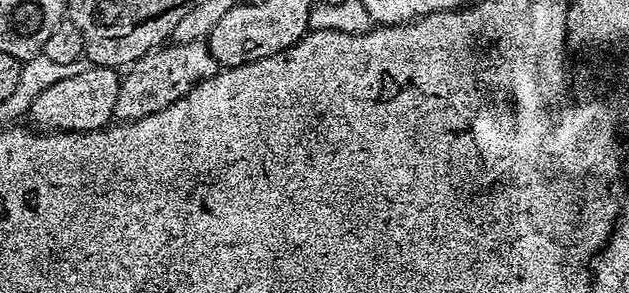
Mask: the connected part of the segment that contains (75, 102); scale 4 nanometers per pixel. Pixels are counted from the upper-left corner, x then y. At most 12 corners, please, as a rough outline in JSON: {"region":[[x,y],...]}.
{"region":[[87,65],[30,106],[42,132],[111,125],[122,78]]}

